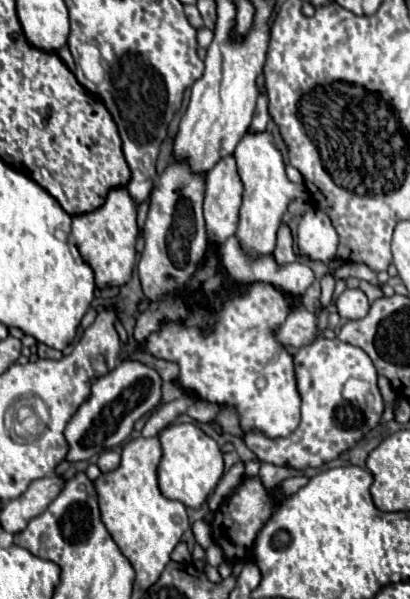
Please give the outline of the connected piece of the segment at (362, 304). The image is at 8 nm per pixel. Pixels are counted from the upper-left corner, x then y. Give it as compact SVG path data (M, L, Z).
M346 288L342 292L342 296L338 298L338 302L336 302L336 308L338 308L340 318L344 318L344 320L358 320L358 318L366 316L370 304L368 304L368 300L366 300L362 290L348 290Z

